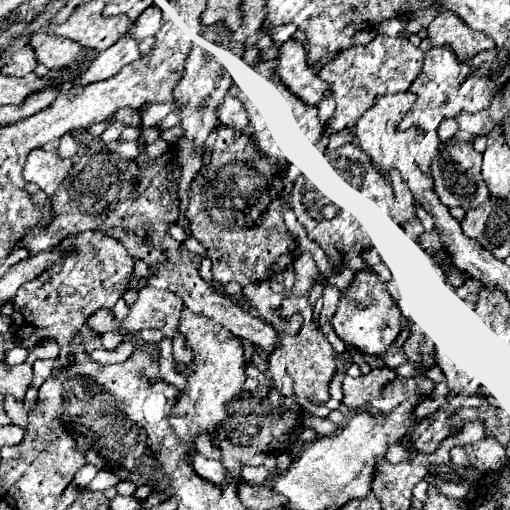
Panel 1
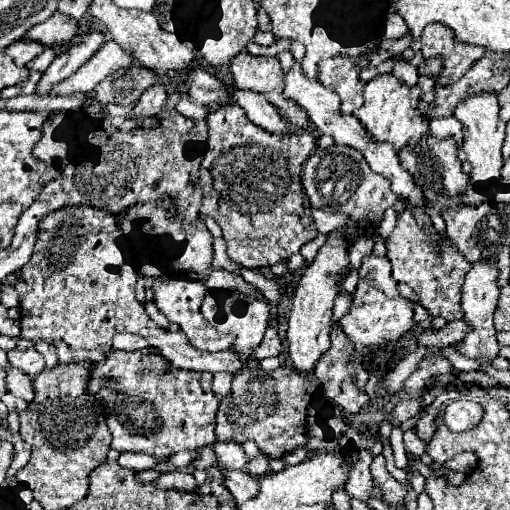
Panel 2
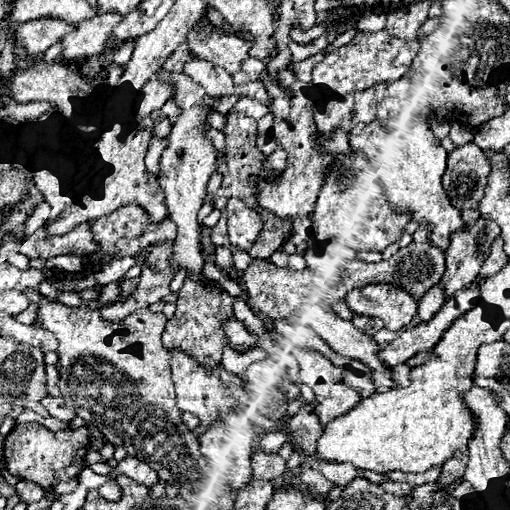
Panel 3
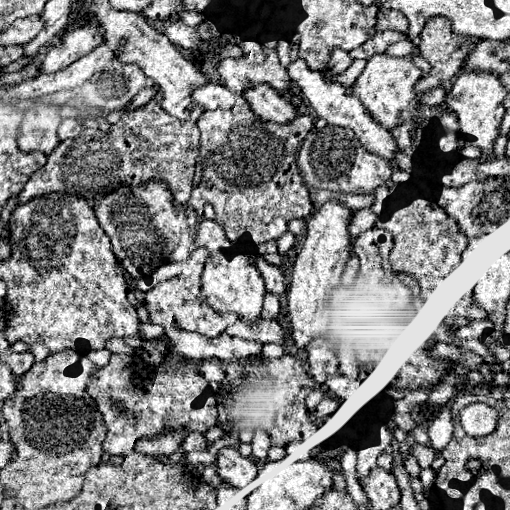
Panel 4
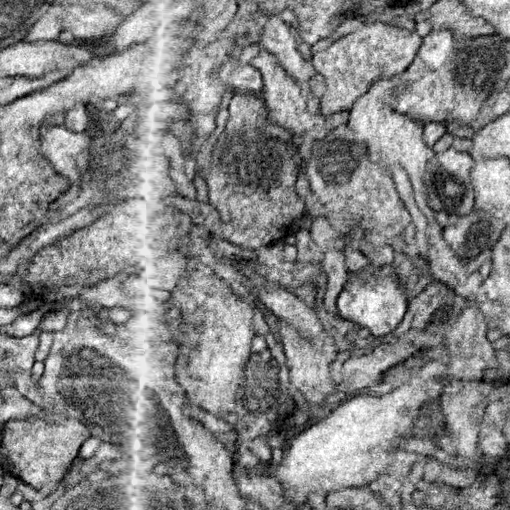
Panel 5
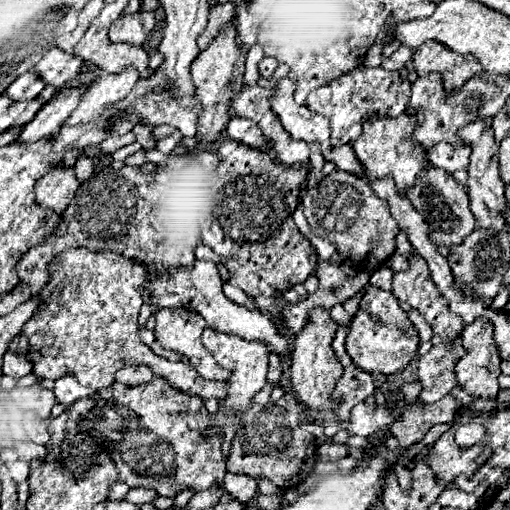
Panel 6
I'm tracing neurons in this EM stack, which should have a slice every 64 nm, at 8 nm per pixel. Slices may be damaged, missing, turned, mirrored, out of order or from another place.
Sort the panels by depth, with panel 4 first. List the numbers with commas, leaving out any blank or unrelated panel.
4, 2, 6, 1, 5, 3

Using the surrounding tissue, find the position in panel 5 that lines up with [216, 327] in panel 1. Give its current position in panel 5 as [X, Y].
[227, 289]

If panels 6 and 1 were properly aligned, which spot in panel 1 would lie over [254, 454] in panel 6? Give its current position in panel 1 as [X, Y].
[229, 441]

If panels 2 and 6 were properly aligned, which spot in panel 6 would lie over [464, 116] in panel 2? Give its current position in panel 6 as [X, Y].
[461, 138]

